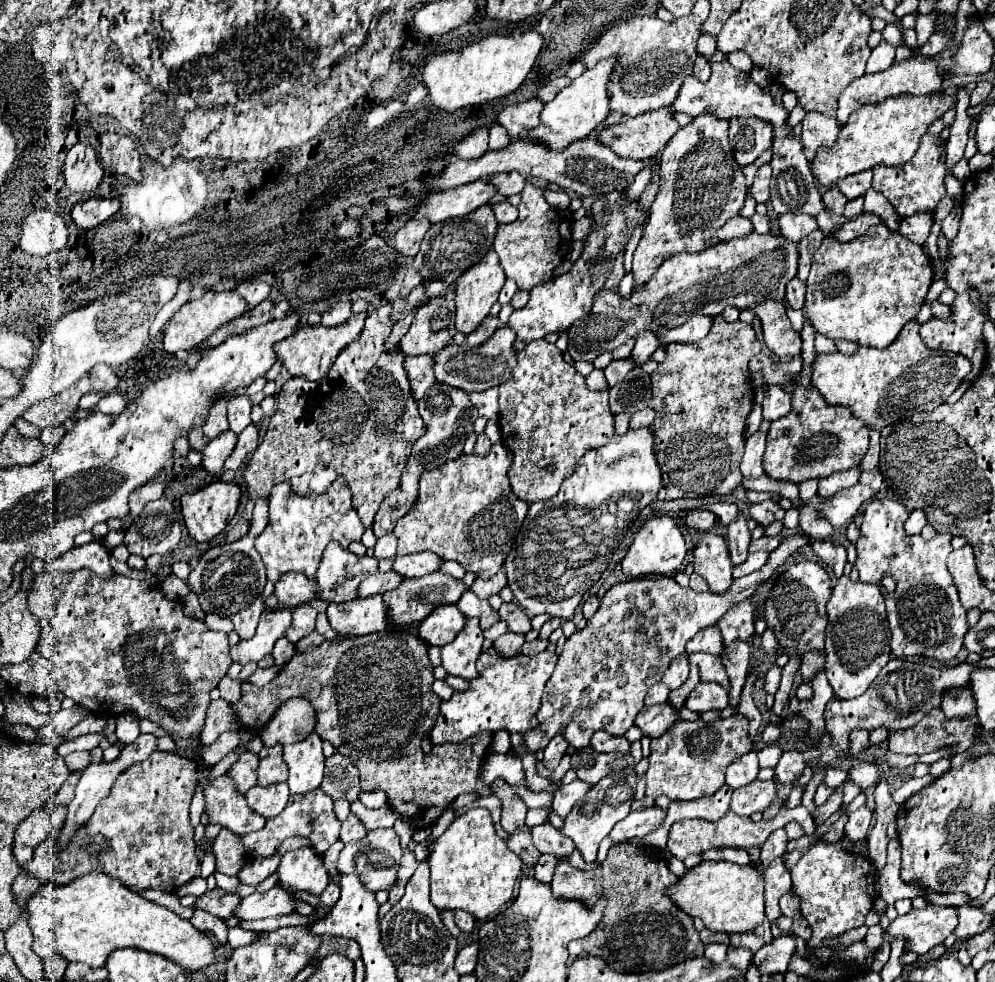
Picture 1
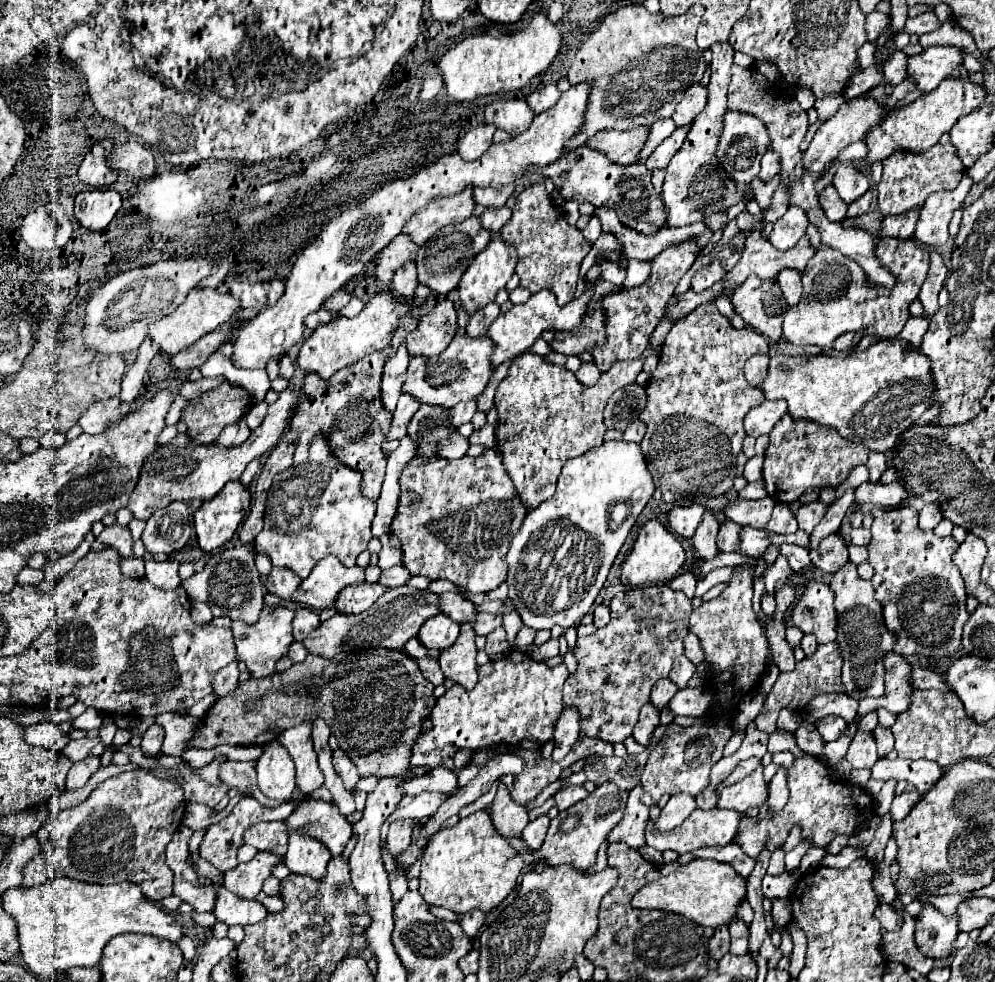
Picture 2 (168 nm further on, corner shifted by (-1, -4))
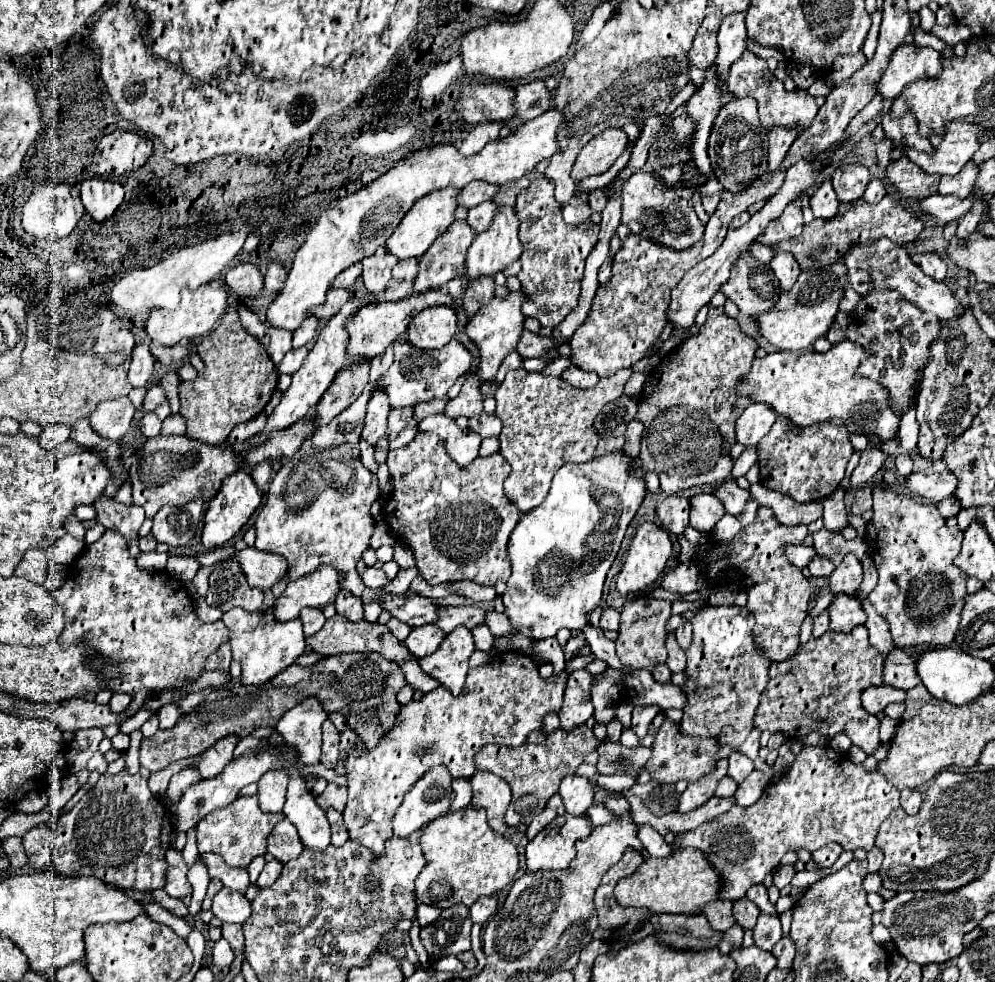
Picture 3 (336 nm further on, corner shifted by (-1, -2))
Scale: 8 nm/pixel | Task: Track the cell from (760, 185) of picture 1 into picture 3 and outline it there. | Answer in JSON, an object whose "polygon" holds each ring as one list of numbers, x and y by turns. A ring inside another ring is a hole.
{"polygon":[[772,128,768,132,768,166,770,170,778,170,788,148,792,146,792,142,796,140,796,134,786,130,786,128]]}

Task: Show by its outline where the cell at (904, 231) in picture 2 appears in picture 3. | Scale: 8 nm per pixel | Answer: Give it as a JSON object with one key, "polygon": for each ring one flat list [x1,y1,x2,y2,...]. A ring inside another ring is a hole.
{"polygon":[[934,194,920,202,922,212,926,216,930,216,938,226,944,226,954,218,960,218,962,214,966,214,970,210,970,206,972,206,972,196,966,200,958,200,954,196]]}

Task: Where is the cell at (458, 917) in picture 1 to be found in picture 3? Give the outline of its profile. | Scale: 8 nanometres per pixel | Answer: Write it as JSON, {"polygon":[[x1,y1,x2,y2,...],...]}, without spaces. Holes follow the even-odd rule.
{"polygon":[[496,894,494,896,486,896,486,898,478,898,478,902,474,902,470,906,470,918,474,924,484,924,496,910]]}

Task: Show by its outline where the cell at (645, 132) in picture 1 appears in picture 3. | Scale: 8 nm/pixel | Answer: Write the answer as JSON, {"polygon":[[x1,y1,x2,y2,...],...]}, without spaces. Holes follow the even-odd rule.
{"polygon":[[622,128,604,130,580,150,572,168,572,178,578,182,586,176,606,172,624,152,626,146,628,146,628,136]]}

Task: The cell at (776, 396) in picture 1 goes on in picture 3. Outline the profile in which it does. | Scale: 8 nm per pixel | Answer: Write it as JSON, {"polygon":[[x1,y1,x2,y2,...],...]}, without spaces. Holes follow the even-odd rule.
{"polygon":[[762,402,750,404,736,420,736,440,744,446,756,446,772,428,776,416,778,414,770,410,770,406,762,406]]}

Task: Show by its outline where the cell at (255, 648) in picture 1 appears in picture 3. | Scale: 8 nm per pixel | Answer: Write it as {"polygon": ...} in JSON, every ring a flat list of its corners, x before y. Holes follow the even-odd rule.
{"polygon":[[230,608,222,616,224,624,230,630,230,646,232,656,242,664,242,676,240,682,262,686,266,680,294,664,294,660,304,654,304,634,302,634,302,622,298,618,290,622,278,622,274,618,274,608,268,608,264,612,246,612,242,608]]}

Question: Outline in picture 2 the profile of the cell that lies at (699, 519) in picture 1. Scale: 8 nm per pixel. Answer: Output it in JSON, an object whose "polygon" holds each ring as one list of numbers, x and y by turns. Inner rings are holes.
{"polygon":[[700,504,674,506,668,512,668,524,682,538,692,538,702,520,702,512,704,512,704,506,700,506]]}

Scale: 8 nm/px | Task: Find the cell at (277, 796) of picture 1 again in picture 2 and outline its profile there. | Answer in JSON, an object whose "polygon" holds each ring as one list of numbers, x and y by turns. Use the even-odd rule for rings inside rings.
{"polygon":[[248,796,246,800,240,800,236,806,234,806,234,810,232,810,232,814,228,816,228,818,224,818,222,822,218,822,218,824,214,824,214,826,208,826,206,828,206,834,204,834,204,840,202,840,202,844,200,844,200,856,204,858,204,860,208,860,210,864,214,864,220,872,226,872,226,870,230,870,230,868,234,868,234,866,238,866,238,848,244,844,244,830,246,828,250,828,250,826,254,826,254,824,258,824,258,822,270,822,270,820,286,820,292,812,294,812,294,804,282,804,282,806,276,806,276,808,266,808,266,806,262,806,256,798,252,798,252,796]]}

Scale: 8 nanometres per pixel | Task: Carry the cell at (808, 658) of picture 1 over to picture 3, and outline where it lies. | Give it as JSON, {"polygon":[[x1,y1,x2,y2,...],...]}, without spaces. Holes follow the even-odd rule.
{"polygon":[[856,626,846,634,838,634,828,630,820,638,810,638,806,644,800,644,796,654,786,662,772,662,770,666,770,680,766,690,760,696,760,706,756,710,754,726,762,732,784,732,786,736,802,736,808,732,822,732,826,736,834,736,844,732,854,746,860,746,866,756,872,756,880,746,878,726,880,720,868,714,860,704,860,694,864,688,882,682,882,658,868,642,868,630,864,626]]}

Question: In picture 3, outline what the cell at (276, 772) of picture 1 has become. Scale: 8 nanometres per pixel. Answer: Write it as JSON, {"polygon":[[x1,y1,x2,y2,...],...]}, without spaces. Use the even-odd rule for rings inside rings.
{"polygon":[[268,770,258,780,258,802,264,812,282,812,288,788,288,774,286,770]]}

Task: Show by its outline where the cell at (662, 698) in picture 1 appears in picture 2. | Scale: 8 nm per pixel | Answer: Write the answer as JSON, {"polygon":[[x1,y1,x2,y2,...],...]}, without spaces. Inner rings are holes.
{"polygon":[[662,678,662,680,658,680,658,682,654,684,650,702,652,702,656,708,664,708,676,692,678,692,678,686,676,686,670,678]]}

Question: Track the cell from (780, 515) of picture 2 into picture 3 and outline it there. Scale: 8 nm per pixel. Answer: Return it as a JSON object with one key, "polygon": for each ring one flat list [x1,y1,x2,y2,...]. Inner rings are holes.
{"polygon":[[758,508,756,520,744,528,730,546,714,544,706,550,706,556,698,560,698,568,710,582,716,580,718,572,726,568,736,568,742,574,744,588,748,592,748,610,752,612,754,624,754,642,760,646,772,662,782,662,794,656,800,640,800,626,808,612,810,586,804,574,792,566,782,554,784,544,802,544,808,530,806,526,782,526,770,508]]}

